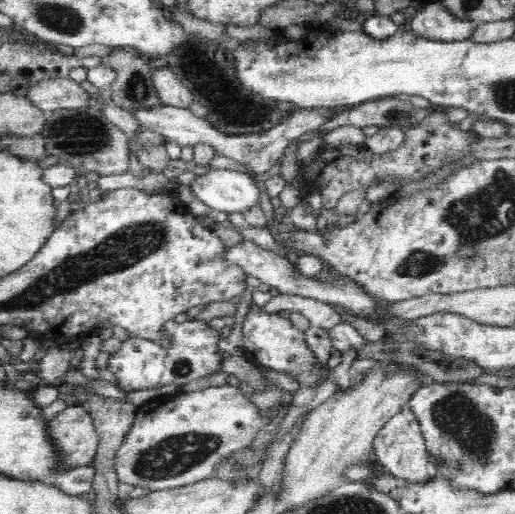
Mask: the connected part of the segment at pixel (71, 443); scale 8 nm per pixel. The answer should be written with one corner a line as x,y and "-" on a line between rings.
73,402
49,422
50,435
62,451
65,470
93,462
99,435
87,410

